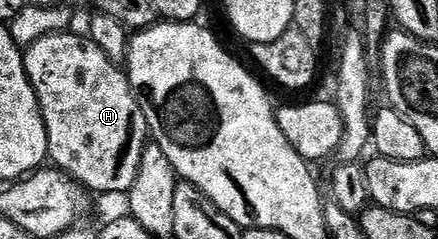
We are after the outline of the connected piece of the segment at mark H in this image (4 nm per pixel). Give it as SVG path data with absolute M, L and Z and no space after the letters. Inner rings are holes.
M73 32L47 33L37 39L36 42L33 42L33 44L26 46L23 55L27 78L30 79L33 91L37 95L37 103L39 104L39 110L45 123L45 131L47 132L47 155L50 164L54 168L61 170L62 173L66 173L68 177L72 177L78 185L83 186L84 189L90 191L92 194L120 193L120 195L126 195L131 192L133 179L137 179L137 167L141 167L143 148L149 144L145 115L141 115L141 107L137 103L135 92L131 90L130 83L127 82L126 72L120 66L113 64L105 55L105 51L101 51L101 47L97 47L97 43L91 41L90 36L83 35L83 37L78 37Z

